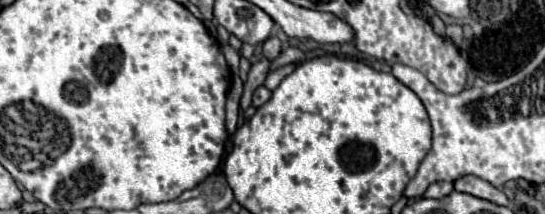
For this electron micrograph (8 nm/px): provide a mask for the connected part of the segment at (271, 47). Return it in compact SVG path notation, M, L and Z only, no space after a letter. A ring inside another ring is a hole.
M276 36L266 38L262 46L264 46L264 56L266 56L268 60L274 60L274 58L280 54L280 40L278 40Z

